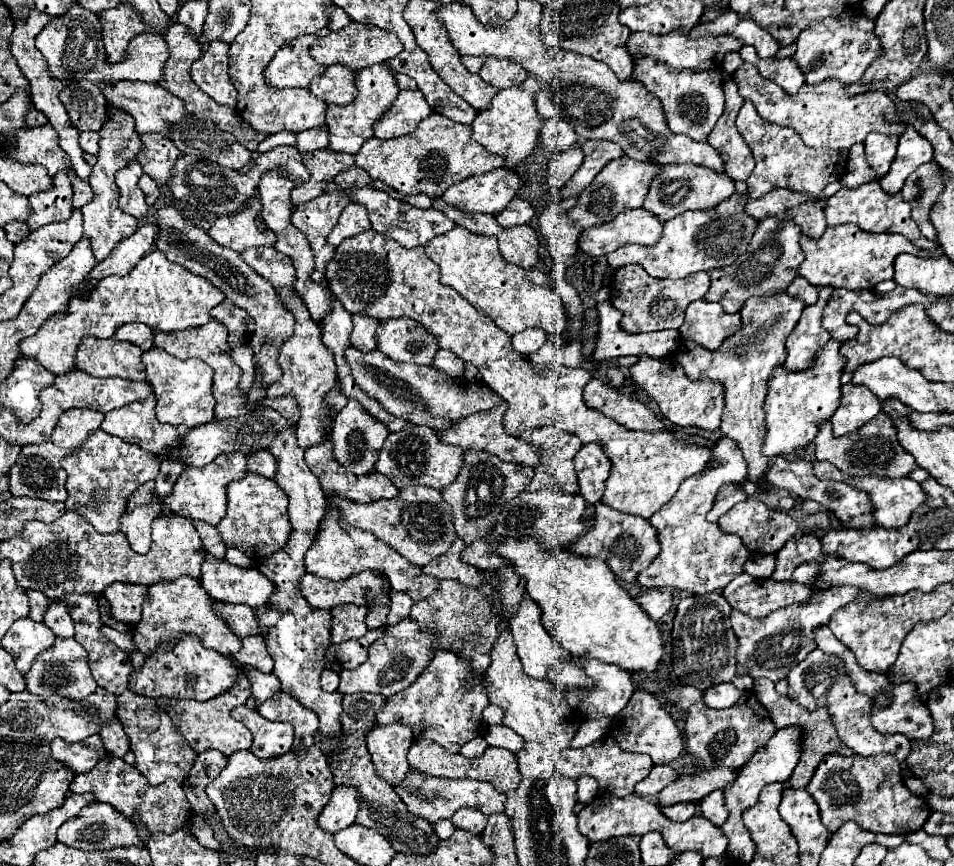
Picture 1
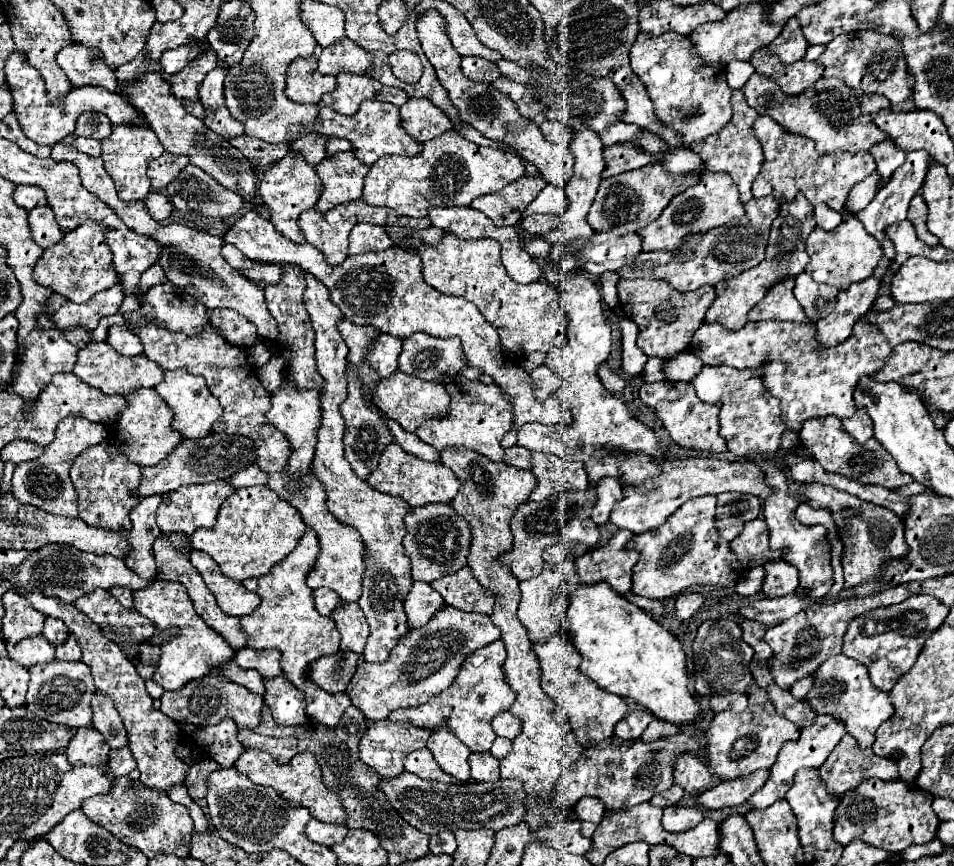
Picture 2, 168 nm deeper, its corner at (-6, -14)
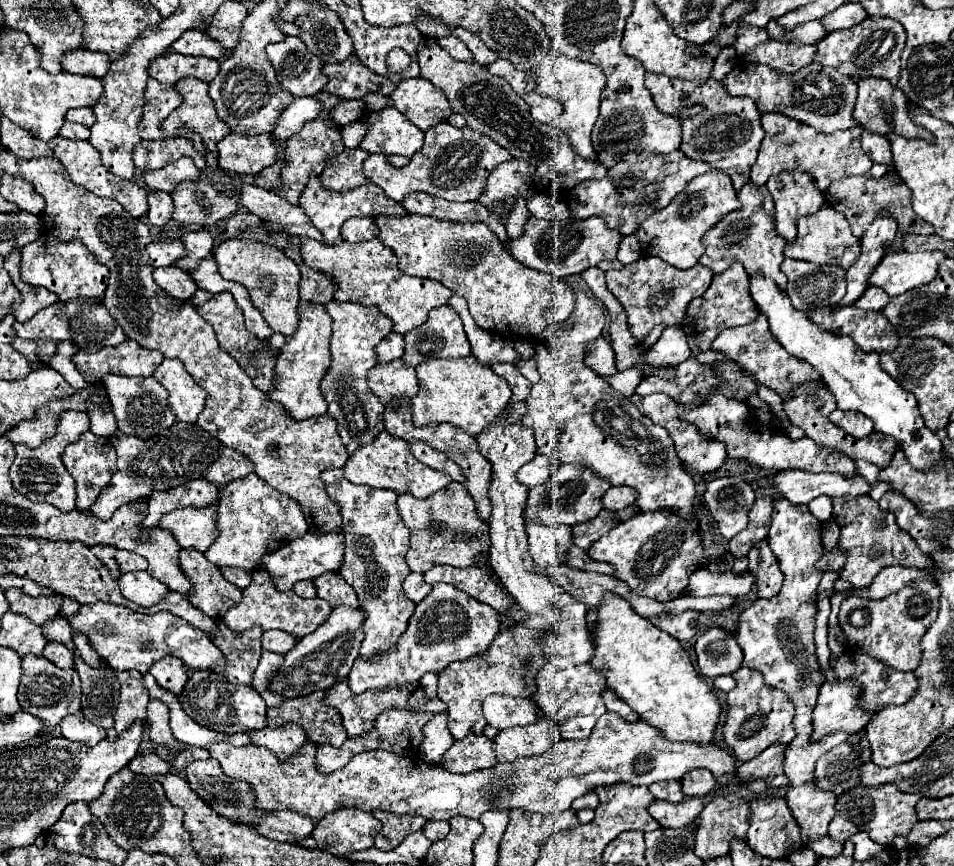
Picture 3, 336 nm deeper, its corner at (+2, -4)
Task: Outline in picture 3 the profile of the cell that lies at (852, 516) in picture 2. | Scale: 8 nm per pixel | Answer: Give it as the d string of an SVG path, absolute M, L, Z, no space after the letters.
M840 496L832 500L832 516L840 526L840 552L846 554L846 564L840 568L840 578L864 588L872 578L886 566L914 566L928 568L932 566L930 556L924 556L908 532L896 524L896 516L878 506L870 496Z

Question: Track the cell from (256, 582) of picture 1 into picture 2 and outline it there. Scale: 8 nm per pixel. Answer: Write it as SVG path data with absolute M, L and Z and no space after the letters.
M192 550L190 562L202 574L208 590L214 594L214 598L224 614L246 616L258 608L258 604L260 604L258 594L246 590L240 582L226 578L220 572L218 564L208 554L204 554L200 550Z

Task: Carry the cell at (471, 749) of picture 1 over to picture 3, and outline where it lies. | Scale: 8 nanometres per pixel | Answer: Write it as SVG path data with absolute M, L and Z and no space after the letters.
M468 734L444 754L444 768L448 772L474 772L492 768L496 764L492 746L494 742L486 736Z

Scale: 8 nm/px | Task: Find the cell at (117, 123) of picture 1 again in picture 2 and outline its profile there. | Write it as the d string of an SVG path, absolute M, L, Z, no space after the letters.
M84 222L76 230L64 234L64 238L58 244L46 248L40 256L40 262L36 262L34 280L76 304L84 304L96 292L116 286L118 274L112 266L112 252L104 242L104 228L94 222Z

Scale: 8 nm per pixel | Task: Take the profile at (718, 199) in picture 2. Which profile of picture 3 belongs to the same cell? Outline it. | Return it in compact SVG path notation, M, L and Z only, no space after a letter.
M712 168L704 176L696 176L694 180L690 180L684 192L680 192L680 196L676 196L666 208L660 208L650 218L646 218L634 236L640 242L642 254L658 256L670 266L686 270L696 266L698 258L704 252L704 246L700 244L702 234L710 230L728 212L738 208L740 202L736 198L736 190L732 188L732 182L728 180L728 174L716 172Z

